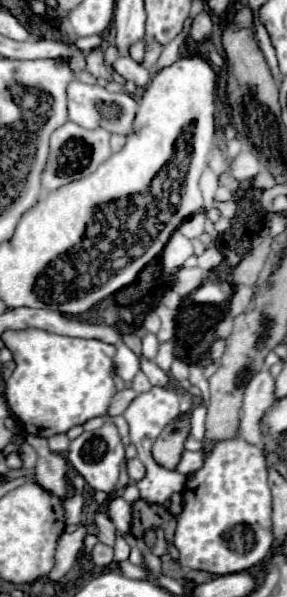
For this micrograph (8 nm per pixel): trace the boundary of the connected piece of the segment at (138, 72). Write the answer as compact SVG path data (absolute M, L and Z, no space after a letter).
M129 55L117 57L117 61L113 63L113 67L115 67L115 71L117 71L123 79L133 81L137 87L145 87L145 85L151 81L151 73L149 73L145 67L141 67L137 61L133 61Z

